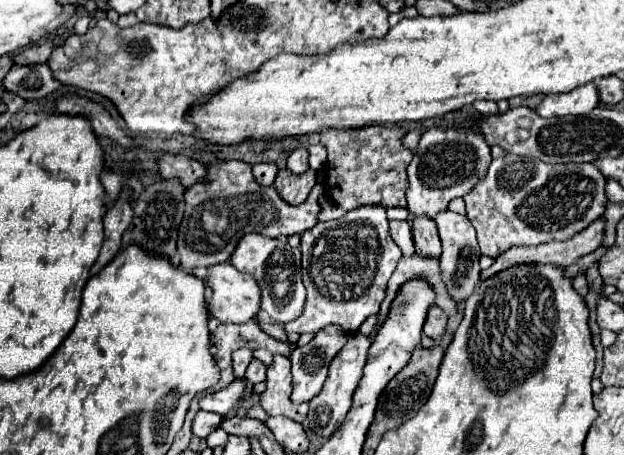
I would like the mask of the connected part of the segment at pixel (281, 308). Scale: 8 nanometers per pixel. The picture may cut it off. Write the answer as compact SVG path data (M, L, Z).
M245 234L229 262L237 270L251 274L259 282L261 312L265 312L273 322L287 324L303 314L307 292L301 282L301 254L273 254L275 248L285 248L285 244L281 244L277 238L267 238L263 234Z

